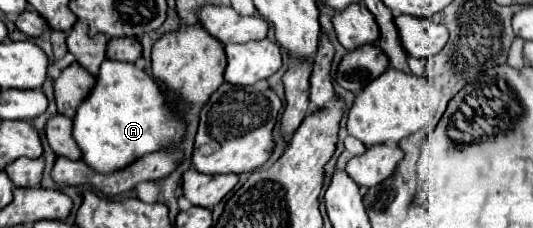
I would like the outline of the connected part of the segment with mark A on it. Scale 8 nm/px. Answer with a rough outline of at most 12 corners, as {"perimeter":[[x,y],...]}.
{"perimeter":[[104,60],[72,136],[96,172],[180,140],[158,84]]}

